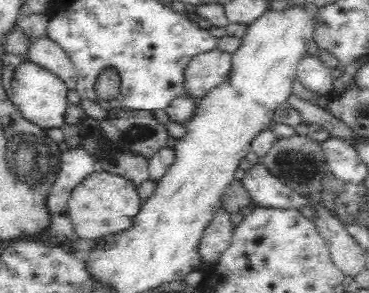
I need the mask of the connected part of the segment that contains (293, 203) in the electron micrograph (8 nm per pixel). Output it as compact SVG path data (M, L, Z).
M261 162L247 168L241 181L259 207L300 209L309 203L307 196L289 188Z

